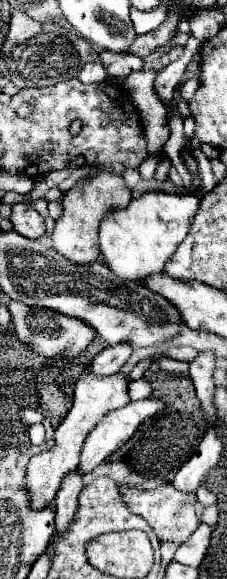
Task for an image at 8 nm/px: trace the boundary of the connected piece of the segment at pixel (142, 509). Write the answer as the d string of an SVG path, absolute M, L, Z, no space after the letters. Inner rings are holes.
M170 483L162 485L158 489L138 489L138 487L126 487L126 485L118 485L118 493L122 497L122 503L136 513L138 517L146 519L148 525L156 531L156 537L160 543L176 543L182 545L184 541L188 541L188 537L196 531L196 527L200 525L198 517L195 513L196 495L194 493L183 493L174 489Z

